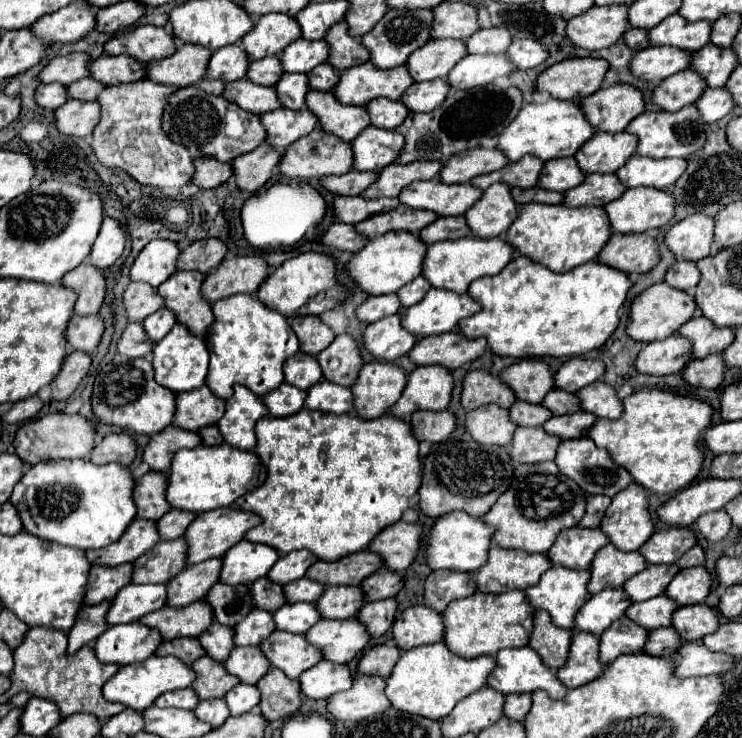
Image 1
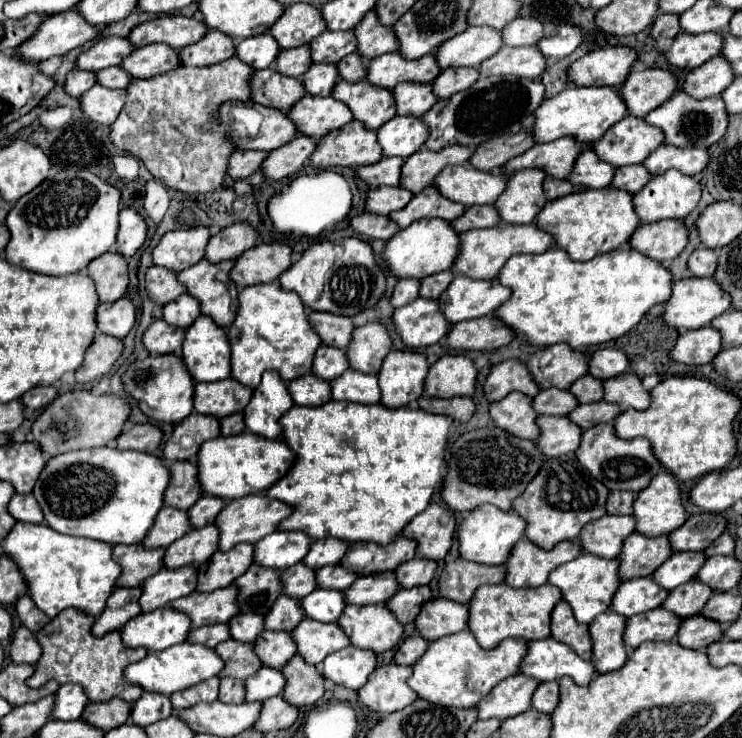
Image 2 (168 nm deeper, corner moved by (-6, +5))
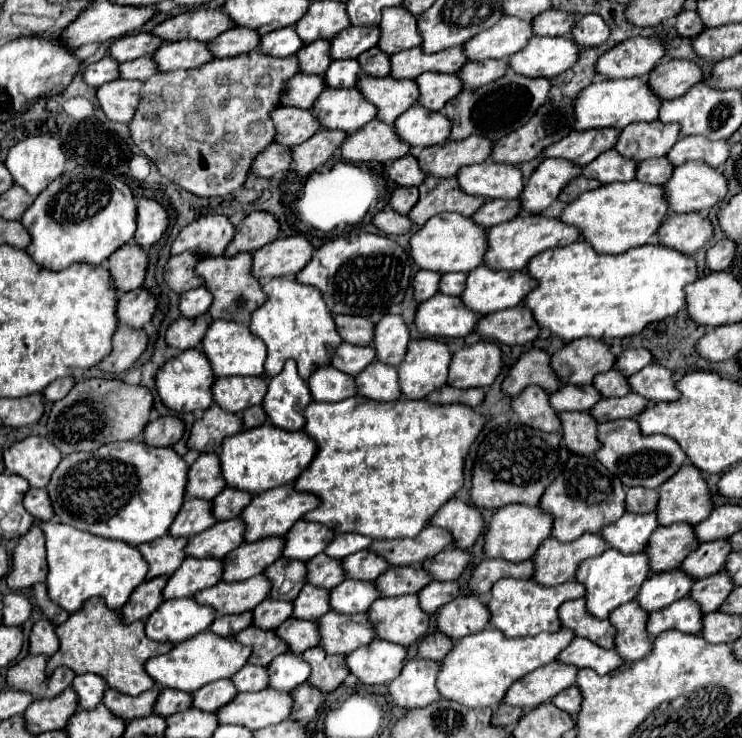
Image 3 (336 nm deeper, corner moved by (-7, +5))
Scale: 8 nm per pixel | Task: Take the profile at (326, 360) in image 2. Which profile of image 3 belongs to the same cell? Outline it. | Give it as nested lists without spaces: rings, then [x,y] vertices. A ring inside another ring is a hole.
[[[343,342],[339,350],[333,356],[333,366],[337,370],[343,370],[345,374],[357,376],[361,370],[365,370],[371,362],[375,362],[375,350],[373,346],[355,346],[349,342]]]

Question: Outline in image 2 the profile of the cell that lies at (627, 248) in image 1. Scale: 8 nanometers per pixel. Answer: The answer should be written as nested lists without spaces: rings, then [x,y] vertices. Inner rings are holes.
[[[660,220],[638,226],[628,244],[632,250],[666,264],[684,250],[686,242],[688,234],[682,220]]]

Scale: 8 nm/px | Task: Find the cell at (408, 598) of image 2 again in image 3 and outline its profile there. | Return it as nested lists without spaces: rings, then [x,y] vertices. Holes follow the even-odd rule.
[[[433,580],[431,584],[427,584],[421,592],[419,592],[419,598],[421,598],[421,608],[427,612],[427,614],[435,614],[441,606],[445,606],[447,602],[451,602],[453,598],[457,598],[461,594],[459,590],[459,582],[437,582]]]

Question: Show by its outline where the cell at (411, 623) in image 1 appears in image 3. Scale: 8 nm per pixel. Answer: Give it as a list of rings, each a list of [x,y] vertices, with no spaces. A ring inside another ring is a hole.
[[[459,596],[437,614],[437,626],[453,640],[481,632],[489,624],[489,608],[479,596]]]

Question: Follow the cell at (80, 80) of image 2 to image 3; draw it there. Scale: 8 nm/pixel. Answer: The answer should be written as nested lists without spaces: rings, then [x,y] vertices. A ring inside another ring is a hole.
[[[105,56],[103,60],[95,62],[95,64],[89,64],[83,72],[83,80],[89,84],[89,86],[103,86],[111,80],[117,80],[117,74],[119,74],[119,62],[115,62],[111,56]]]

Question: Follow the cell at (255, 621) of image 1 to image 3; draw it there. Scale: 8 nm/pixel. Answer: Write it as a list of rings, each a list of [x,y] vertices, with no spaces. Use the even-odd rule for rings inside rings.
[[[309,586],[301,590],[301,594],[295,600],[295,612],[293,618],[299,620],[317,620],[321,614],[327,614],[331,610],[329,606],[329,592],[321,590],[319,586]]]

